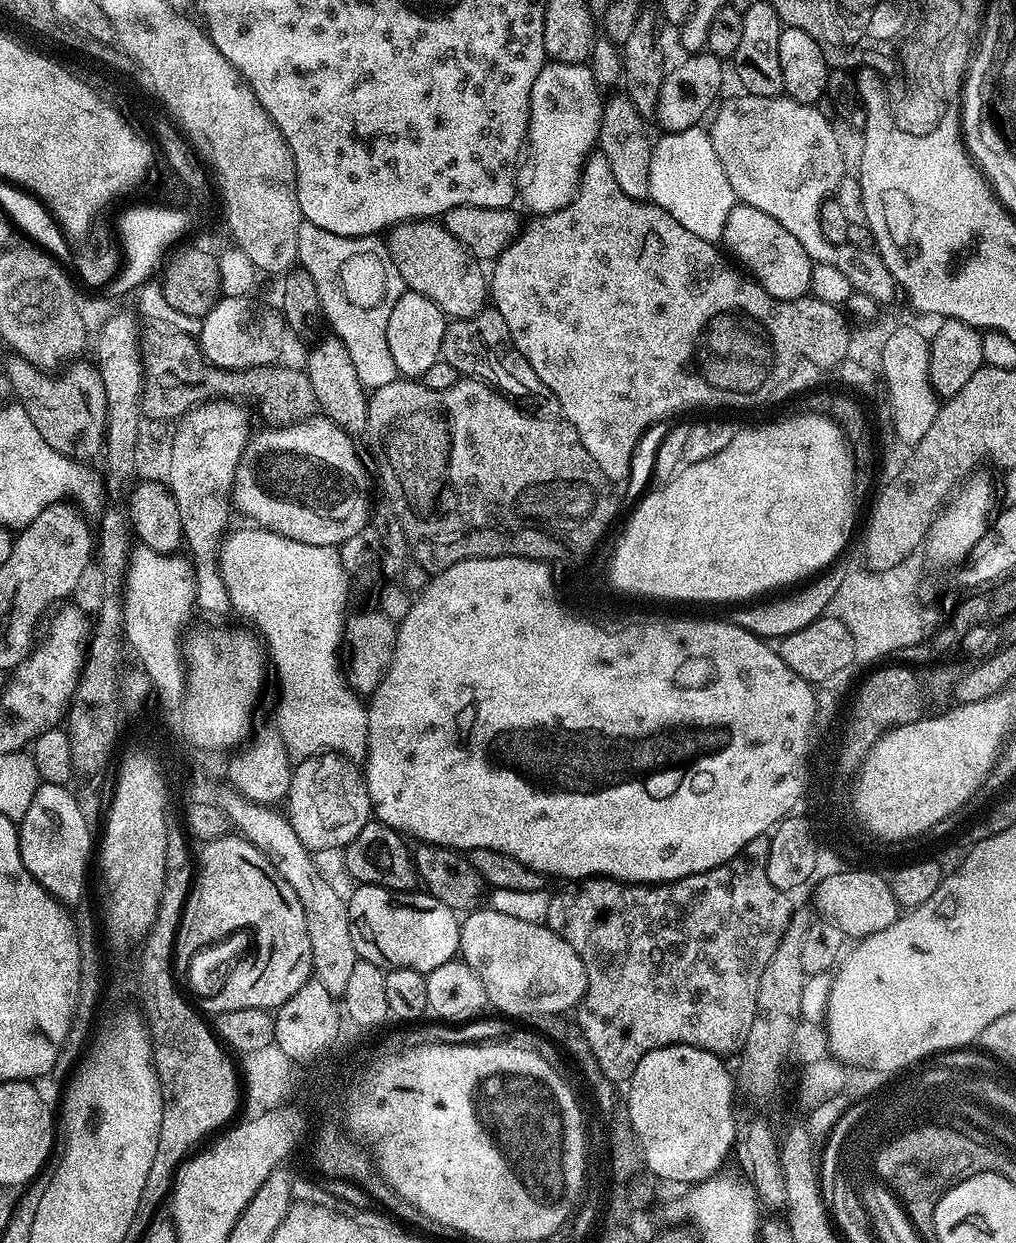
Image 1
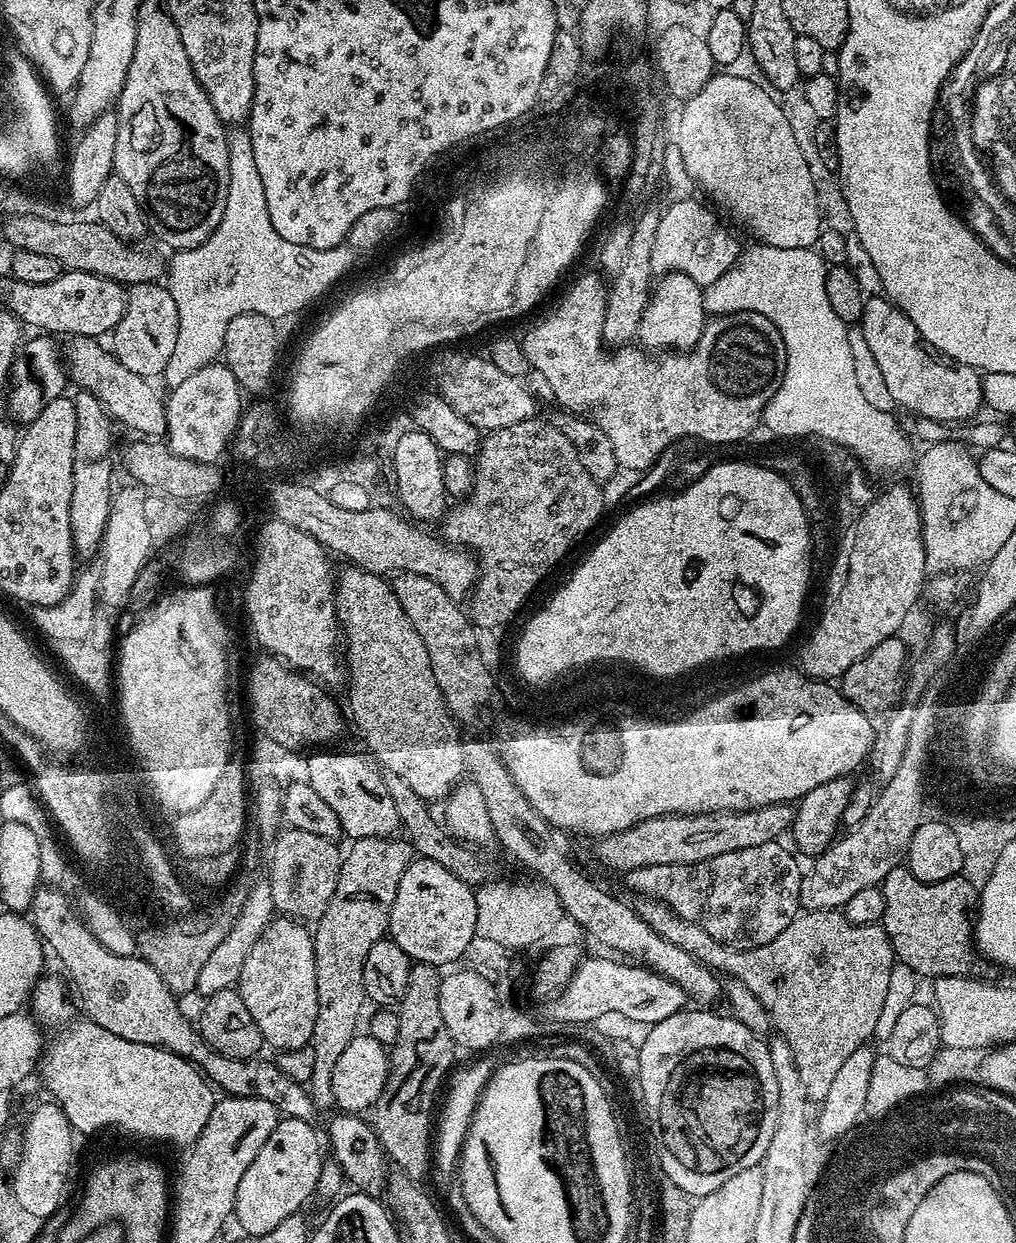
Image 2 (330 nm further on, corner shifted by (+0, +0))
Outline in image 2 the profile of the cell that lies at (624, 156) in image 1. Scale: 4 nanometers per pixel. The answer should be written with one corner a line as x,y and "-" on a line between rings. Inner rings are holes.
669,272
655,281
636,334
639,343
648,350
687,350
702,338
705,323
702,285
681,272

